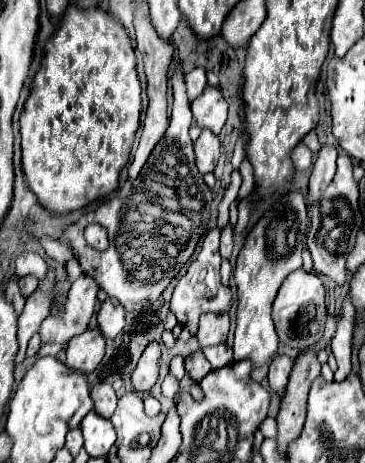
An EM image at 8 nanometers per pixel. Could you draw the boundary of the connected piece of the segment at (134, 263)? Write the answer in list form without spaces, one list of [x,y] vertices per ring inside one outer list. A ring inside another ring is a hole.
[[[176,62],[174,68],[172,90],[174,104],[170,126],[150,154],[150,160],[144,164],[140,178],[128,180],[112,200],[104,202],[94,212],[80,216],[80,220],[66,228],[64,236],[60,238],[72,246],[72,252],[78,258],[84,274],[92,276],[108,296],[118,298],[128,312],[140,310],[144,302],[156,300],[166,290],[170,280],[192,256],[210,218],[212,192],[194,164],[192,140],[188,134],[192,112],[180,62]],[[178,196],[188,196],[188,210],[180,206]],[[92,222],[102,224],[108,230],[110,246],[104,252],[94,250],[84,240],[84,228]]]

